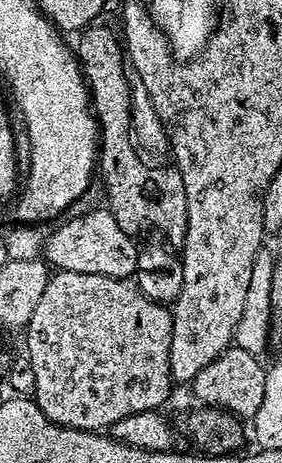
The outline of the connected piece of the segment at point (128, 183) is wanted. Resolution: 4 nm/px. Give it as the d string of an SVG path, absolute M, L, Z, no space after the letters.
M91 26L77 37L79 40L78 48L76 44L76 55L78 67L86 78L92 111L100 129L100 155L96 161L96 168L100 173L100 180L102 176L102 188L106 191L105 207L112 214L112 218L116 218L120 230L124 230L129 236L137 237L138 232L144 231L145 228L155 228L167 245L181 246L188 230L188 194L184 194L184 178L177 167L157 168L156 165L149 164L146 161L149 159L136 147L130 127L130 80L128 64L124 59L124 48L115 33L114 37L108 29L98 27Z

